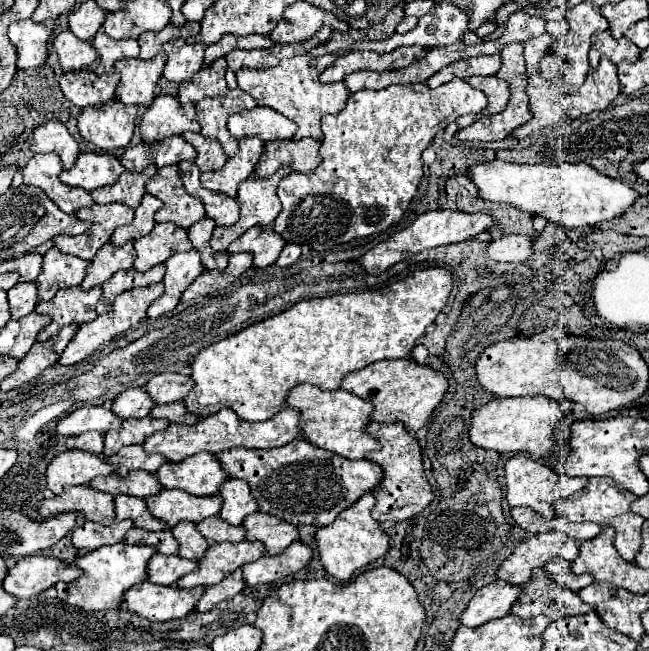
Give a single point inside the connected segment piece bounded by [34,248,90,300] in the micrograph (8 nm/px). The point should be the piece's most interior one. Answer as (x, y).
(59, 270)

